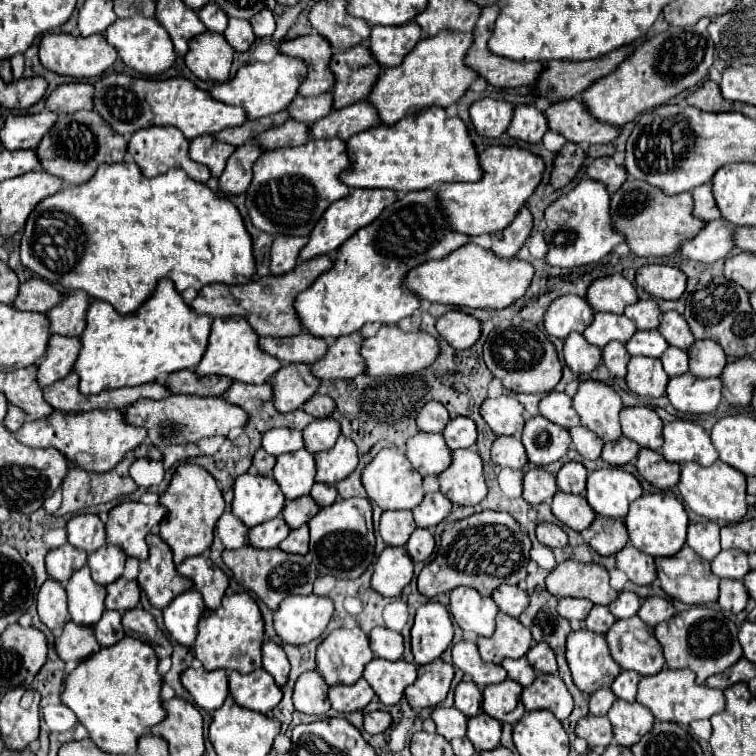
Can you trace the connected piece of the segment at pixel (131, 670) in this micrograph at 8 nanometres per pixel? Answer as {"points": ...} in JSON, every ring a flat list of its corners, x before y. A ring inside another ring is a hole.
{"points":[[126,636,76,666,66,678,62,702,68,704,80,724,88,728,90,740,94,740,100,750,108,754,128,754,136,750,140,736,148,734,152,726,166,718,160,688,162,676,158,674,158,658,152,646]]}

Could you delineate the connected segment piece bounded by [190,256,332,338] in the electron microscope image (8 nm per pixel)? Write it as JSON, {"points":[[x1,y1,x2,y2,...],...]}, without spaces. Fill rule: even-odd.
{"points":[[320,256,320,258,312,258,308,262,300,262,296,266,296,270,292,270,288,274,264,276,264,278,258,278,258,280,242,284,242,286,224,286,224,284,204,286,198,292,198,296,192,300,190,308,196,314,204,314,210,318,242,316,248,320,248,324,260,338,264,338,264,336,272,336,272,338,296,336,300,332,300,320,296,318,296,312,292,308,294,298,302,290,306,290,320,276,320,272,324,272,328,268,332,268,332,258]]}

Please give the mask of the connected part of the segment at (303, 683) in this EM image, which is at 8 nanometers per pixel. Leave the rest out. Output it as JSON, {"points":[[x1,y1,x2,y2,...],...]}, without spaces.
{"points":[[318,670,304,672,294,686,294,708,304,714,324,716,330,712,328,688,330,686,324,682,324,678,320,678]]}

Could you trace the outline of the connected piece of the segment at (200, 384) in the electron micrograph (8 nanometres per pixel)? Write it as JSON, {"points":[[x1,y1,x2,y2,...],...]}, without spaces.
{"points":[[180,370,166,376,166,388,170,394,190,394,190,396,220,396,228,390,232,380,228,378,200,378,192,370]]}

